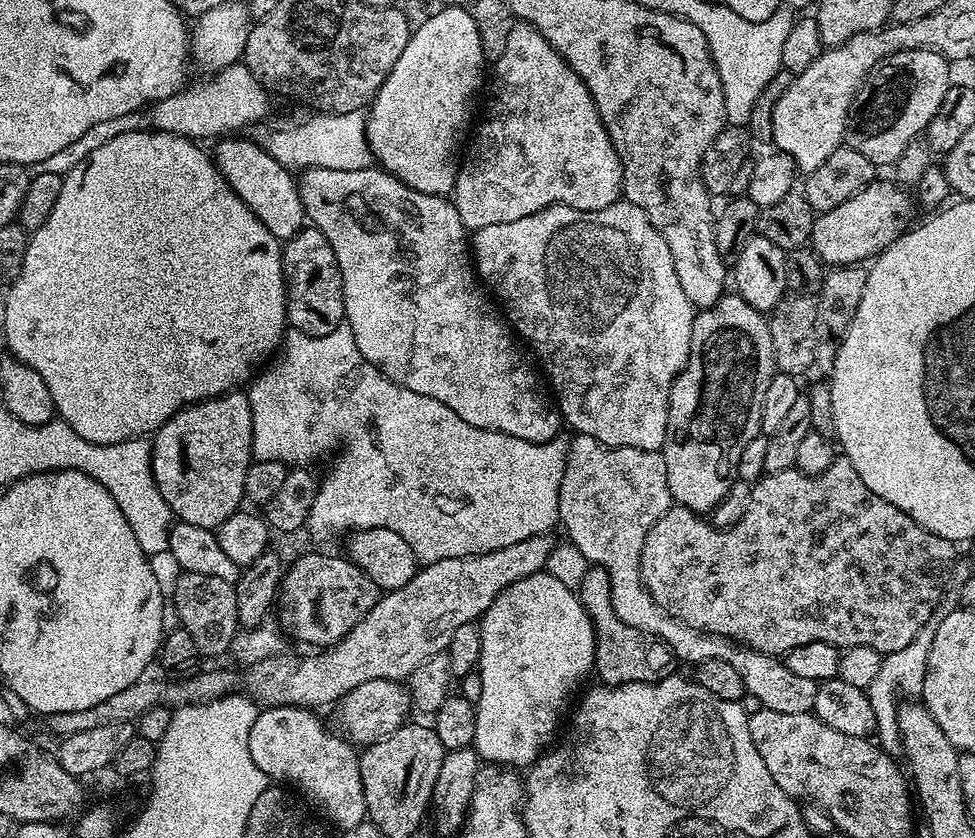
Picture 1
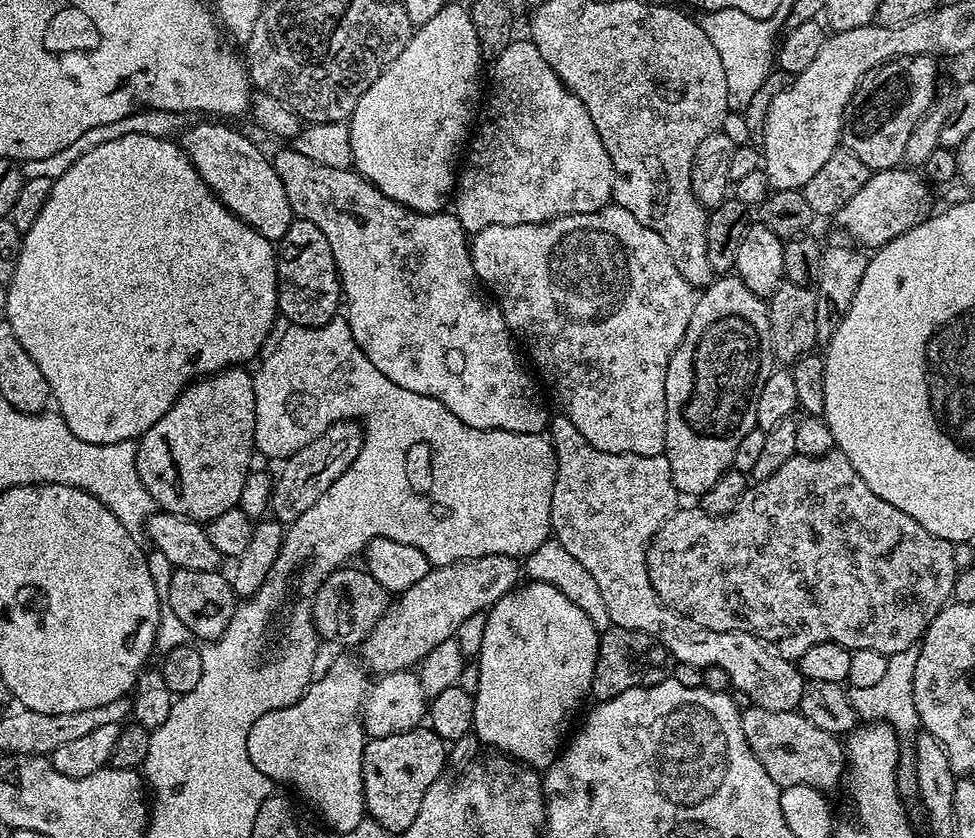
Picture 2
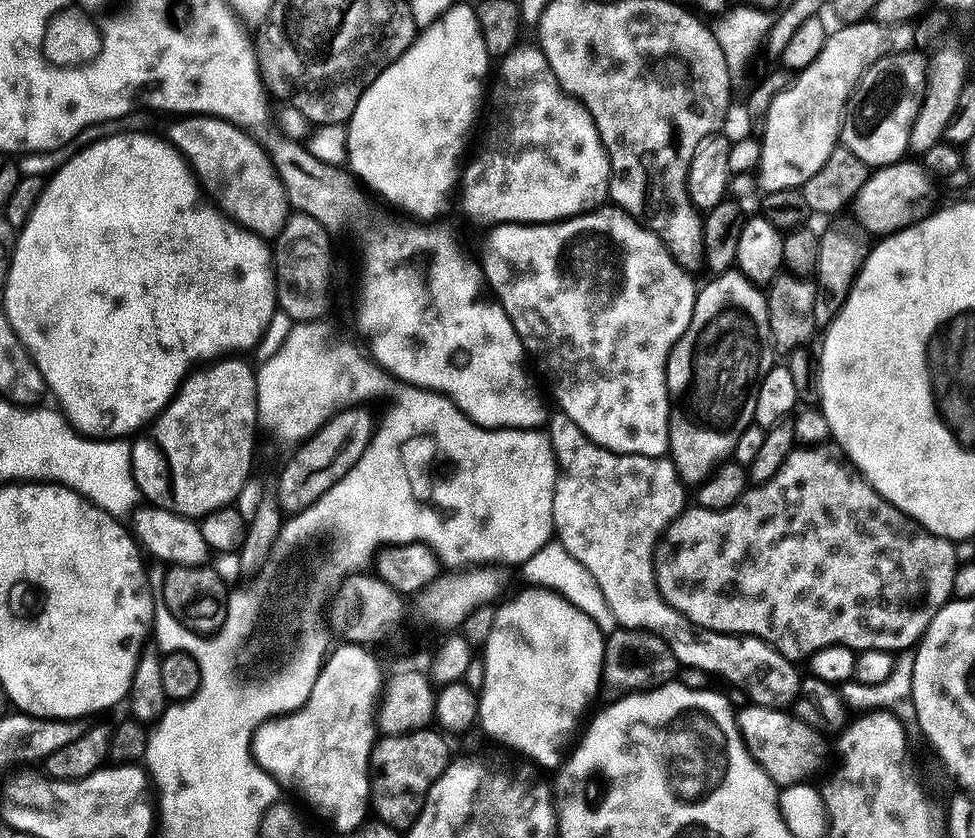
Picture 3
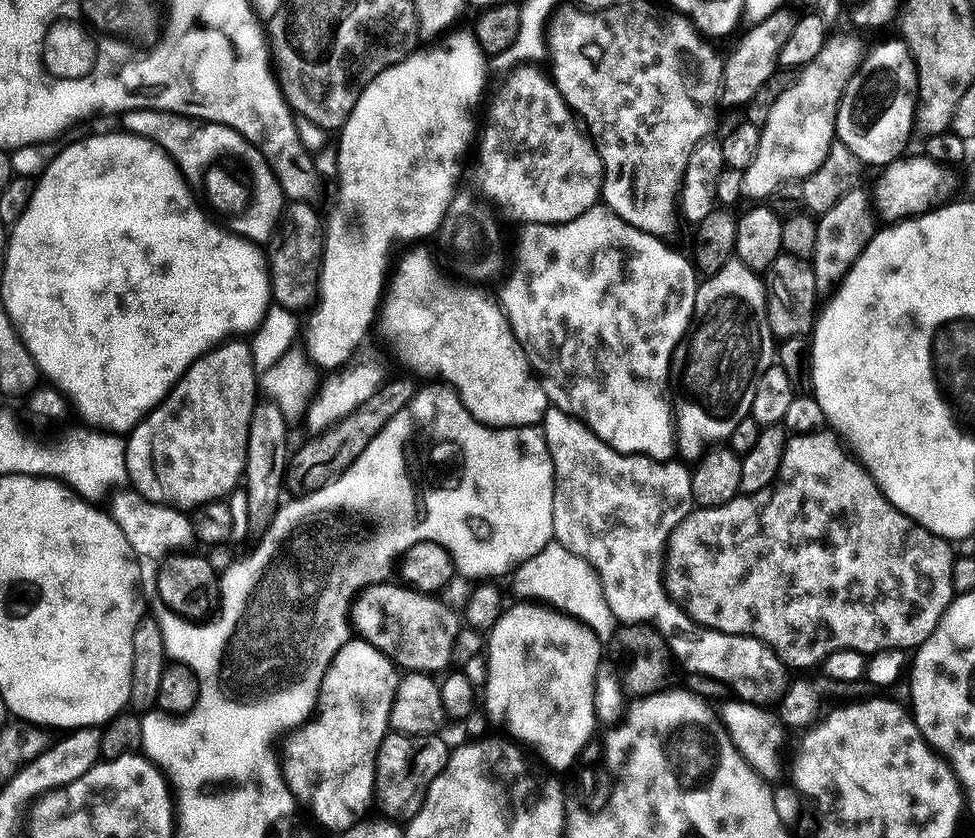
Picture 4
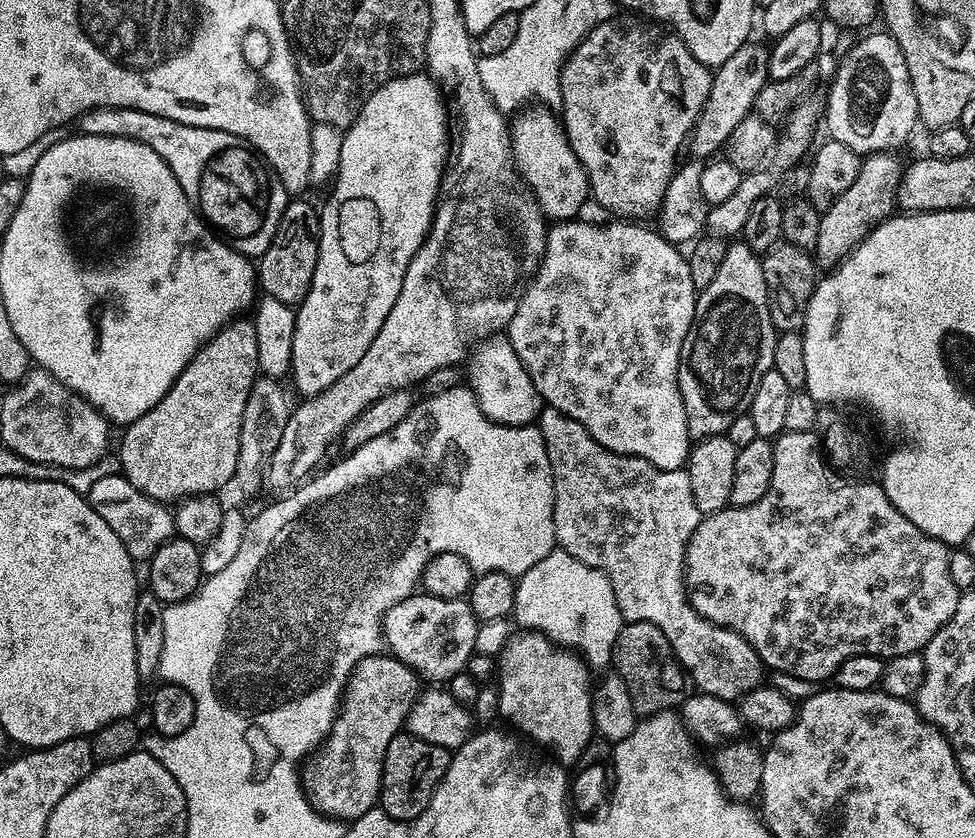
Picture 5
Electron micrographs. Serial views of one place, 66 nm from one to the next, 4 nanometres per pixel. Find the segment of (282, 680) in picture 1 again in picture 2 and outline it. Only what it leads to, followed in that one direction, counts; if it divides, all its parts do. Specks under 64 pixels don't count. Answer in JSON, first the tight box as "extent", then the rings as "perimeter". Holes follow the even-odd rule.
{"extent":[358,554,521,674],"perimeter":[[[502,554],[433,567],[426,578],[422,578],[422,582],[416,582],[410,586],[410,590],[399,593],[383,618],[372,627],[358,648],[364,655],[363,663],[376,674],[415,669],[427,658],[430,650],[434,650],[434,646],[455,637],[466,618],[475,612],[487,613],[521,580],[521,561],[517,557]]]}

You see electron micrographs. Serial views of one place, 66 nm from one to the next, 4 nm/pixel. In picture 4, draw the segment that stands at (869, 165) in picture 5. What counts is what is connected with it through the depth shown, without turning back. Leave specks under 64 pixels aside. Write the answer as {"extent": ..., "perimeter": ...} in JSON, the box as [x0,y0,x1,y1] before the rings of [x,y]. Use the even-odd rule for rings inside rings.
{"extent":[810,186,878,294],"perimeter":[[[857,186],[816,220],[816,229],[818,239],[814,241],[810,263],[814,270],[817,293],[828,294],[844,279],[844,275],[851,270],[862,250],[866,250],[878,231],[878,216],[874,211],[873,197],[868,197],[864,186]]]}

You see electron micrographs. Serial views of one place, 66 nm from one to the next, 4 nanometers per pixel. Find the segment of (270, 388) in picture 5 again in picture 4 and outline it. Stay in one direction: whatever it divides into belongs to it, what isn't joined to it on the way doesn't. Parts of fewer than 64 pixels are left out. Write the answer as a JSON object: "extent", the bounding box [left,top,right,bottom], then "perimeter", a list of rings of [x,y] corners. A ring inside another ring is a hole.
{"extent":[242,398,290,526],"perimeter":[[[268,398],[261,399],[250,414],[250,428],[248,430],[248,445],[246,446],[246,462],[242,477],[242,488],[246,494],[246,506],[248,507],[249,522],[252,526],[266,526],[272,520],[273,514],[282,503],[280,491],[286,488],[286,469],[290,464],[290,451],[288,452],[288,428],[289,421],[284,419],[282,410],[276,403]]]}

